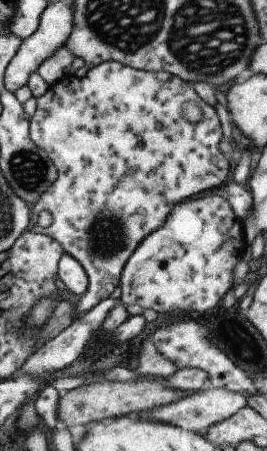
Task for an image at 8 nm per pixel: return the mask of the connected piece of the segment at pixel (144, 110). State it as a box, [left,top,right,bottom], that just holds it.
[30,61,229,319]

